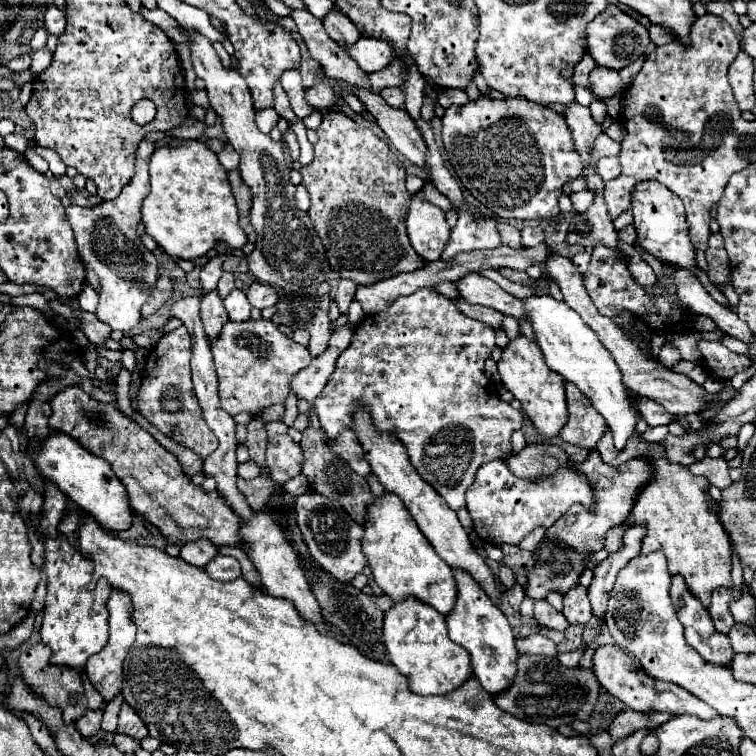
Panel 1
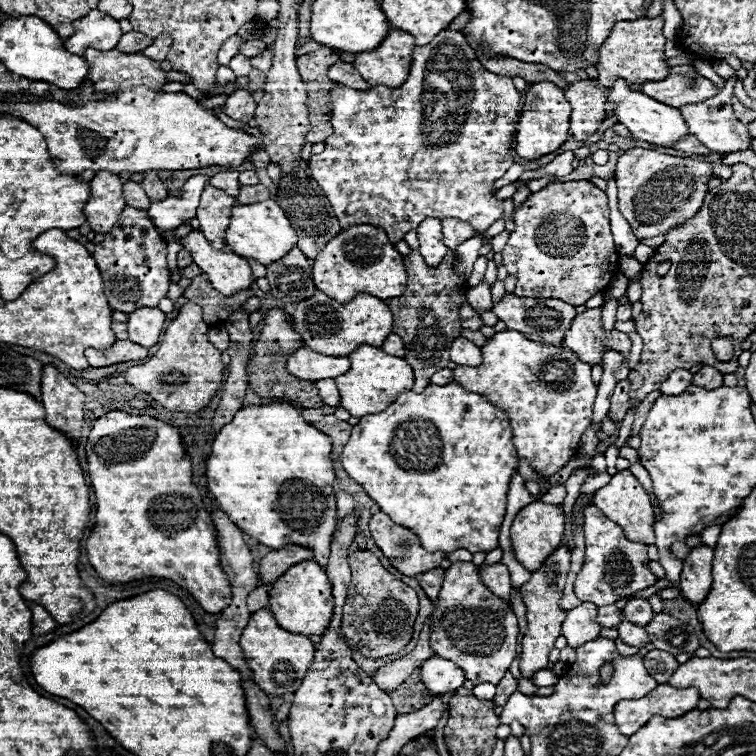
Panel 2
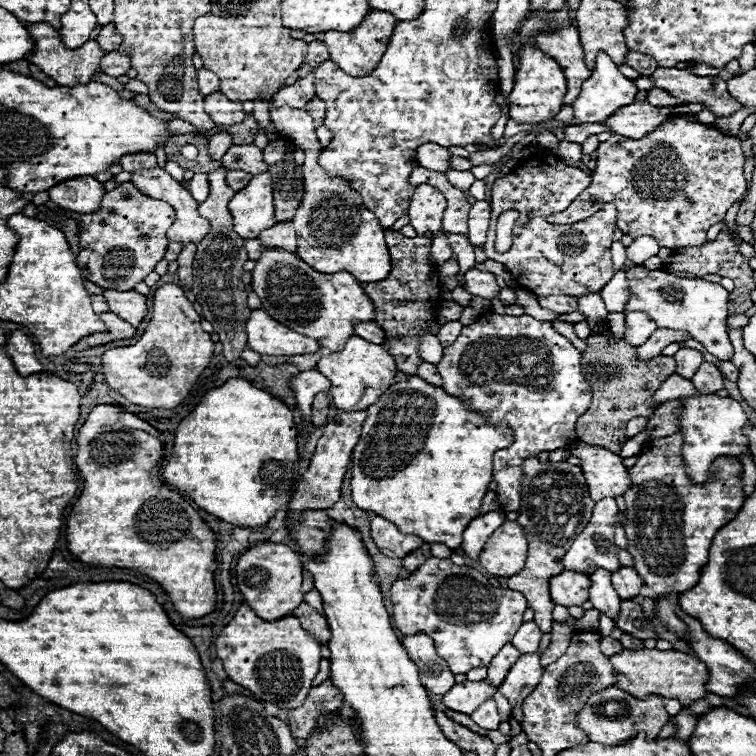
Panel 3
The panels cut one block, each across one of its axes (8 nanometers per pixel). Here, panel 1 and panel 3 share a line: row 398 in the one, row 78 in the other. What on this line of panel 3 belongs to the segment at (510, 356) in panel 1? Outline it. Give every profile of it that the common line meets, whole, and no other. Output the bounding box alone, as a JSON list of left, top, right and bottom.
[510,46,566,124]

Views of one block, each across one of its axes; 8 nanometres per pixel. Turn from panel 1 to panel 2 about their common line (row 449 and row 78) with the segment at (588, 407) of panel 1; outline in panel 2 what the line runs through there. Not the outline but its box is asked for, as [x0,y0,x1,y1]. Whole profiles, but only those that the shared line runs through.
[564,78,606,140]

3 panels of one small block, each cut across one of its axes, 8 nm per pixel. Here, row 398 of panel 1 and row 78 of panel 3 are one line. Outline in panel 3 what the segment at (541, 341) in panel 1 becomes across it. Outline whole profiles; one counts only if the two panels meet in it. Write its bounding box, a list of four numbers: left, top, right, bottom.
[574,52,638,122]

